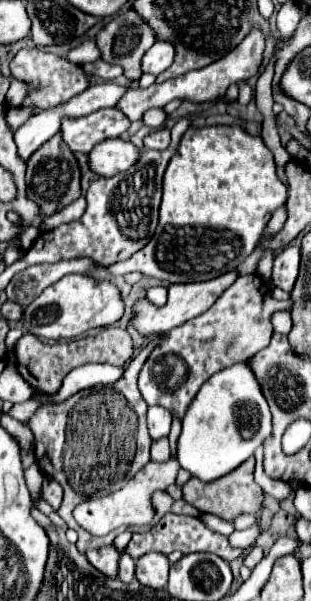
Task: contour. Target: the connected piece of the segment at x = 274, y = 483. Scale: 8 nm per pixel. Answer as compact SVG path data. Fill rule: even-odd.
M260 446L258 450L256 450L256 484L266 492L266 494L270 494L270 496L274 496L276 500L284 500L290 492L292 492L292 488L288 486L288 482L280 482L280 480L272 480L266 472L264 472L263 467L263 447Z

